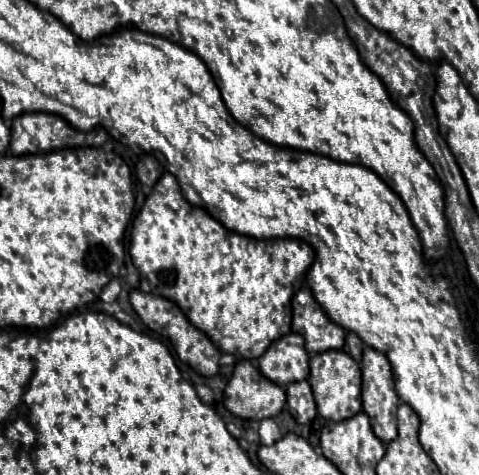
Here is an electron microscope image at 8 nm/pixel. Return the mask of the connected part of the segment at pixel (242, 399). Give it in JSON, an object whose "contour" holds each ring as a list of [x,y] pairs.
{"contour":[[[249,361],[235,365],[233,377],[225,387],[225,407],[243,419],[277,417],[285,405],[285,391],[269,383]]]}

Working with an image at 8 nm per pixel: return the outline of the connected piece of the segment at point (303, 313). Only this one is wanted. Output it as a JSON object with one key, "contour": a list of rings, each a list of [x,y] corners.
{"contour":[[[309,287],[293,295],[293,331],[305,337],[309,353],[341,349],[345,345],[345,331],[323,313]]]}

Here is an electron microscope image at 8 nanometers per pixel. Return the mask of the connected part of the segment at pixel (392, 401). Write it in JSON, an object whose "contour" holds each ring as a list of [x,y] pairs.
{"contour":[[[373,347],[363,349],[363,361],[361,361],[361,371],[363,371],[363,411],[371,419],[373,433],[383,441],[389,443],[397,437],[397,405],[399,397],[395,393],[395,377],[389,359],[379,353]]]}

